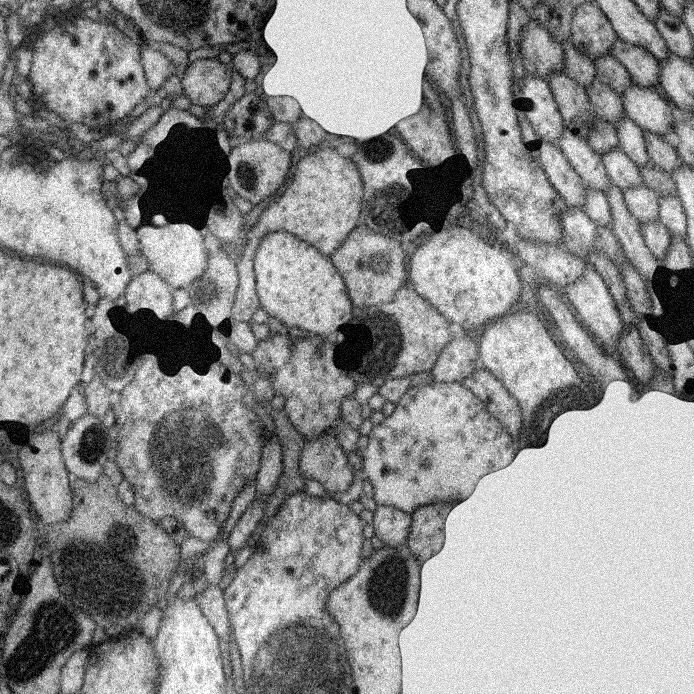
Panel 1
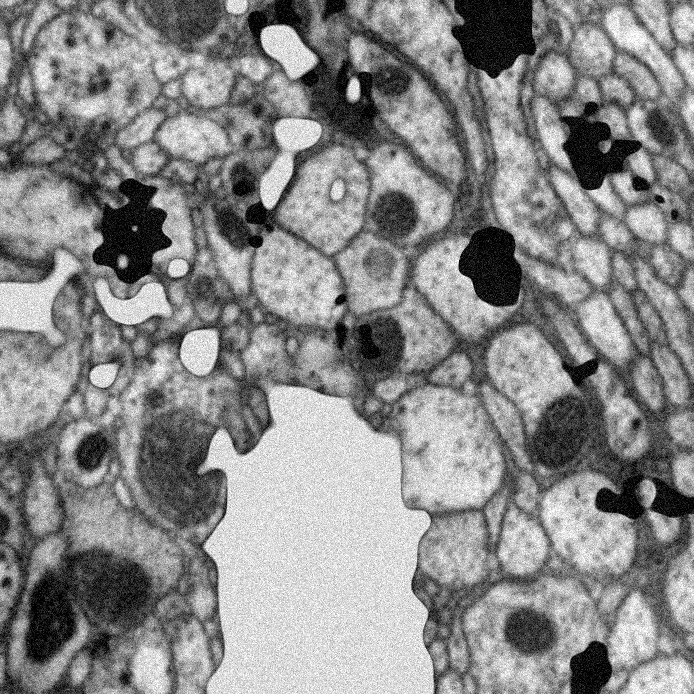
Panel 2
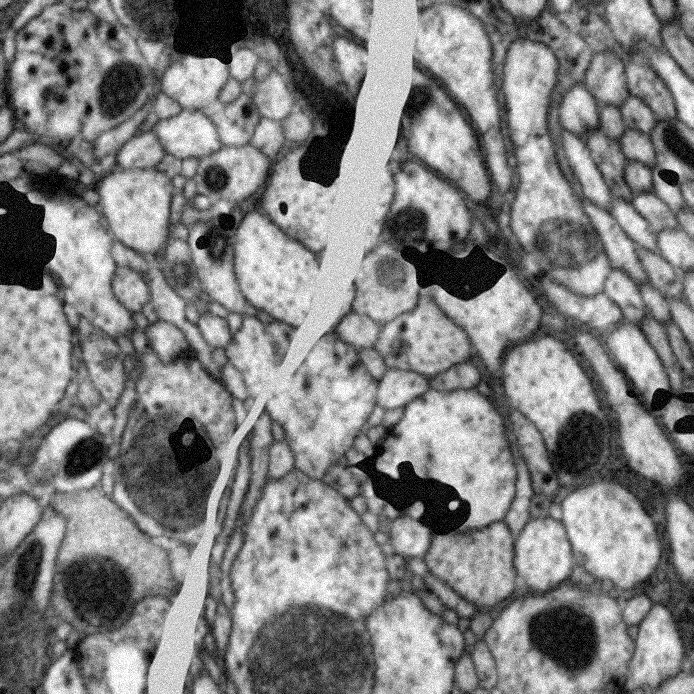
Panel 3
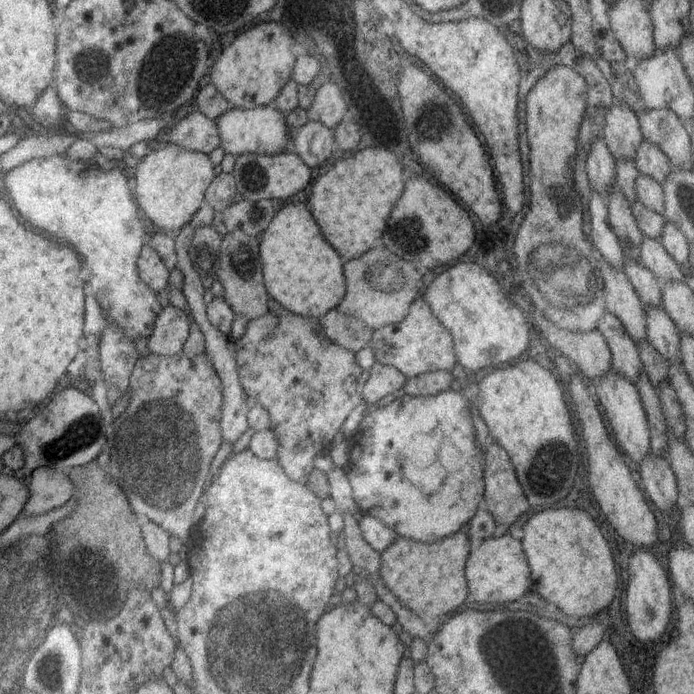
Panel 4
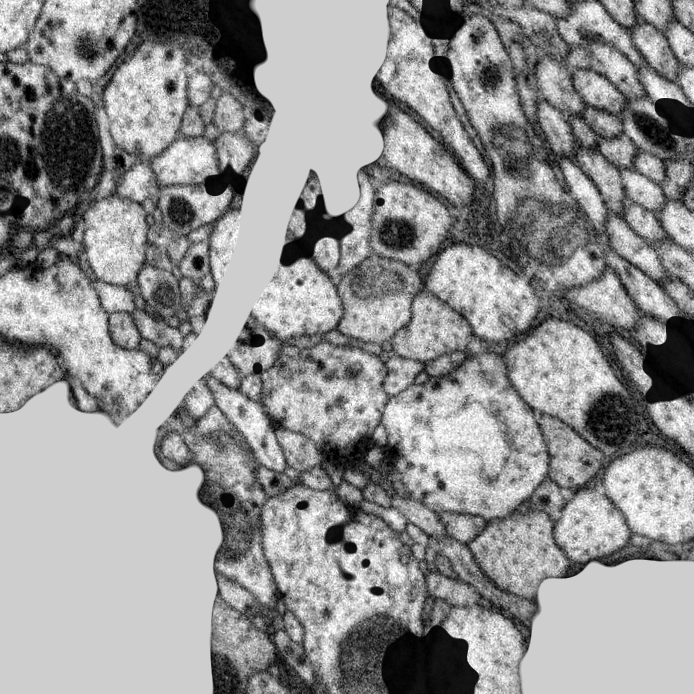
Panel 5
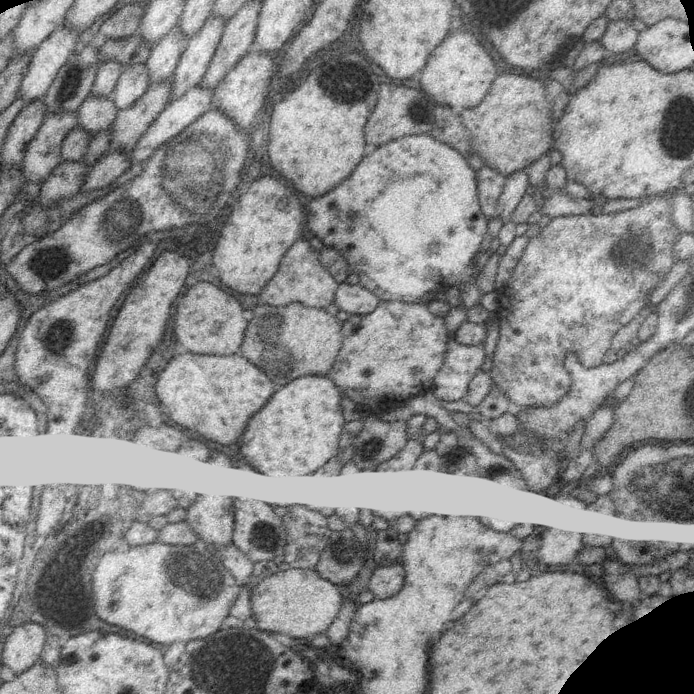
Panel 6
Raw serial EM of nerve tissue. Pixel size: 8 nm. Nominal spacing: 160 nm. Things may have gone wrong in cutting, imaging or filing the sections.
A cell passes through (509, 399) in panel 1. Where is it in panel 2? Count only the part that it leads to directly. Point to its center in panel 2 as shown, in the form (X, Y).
(506, 418)

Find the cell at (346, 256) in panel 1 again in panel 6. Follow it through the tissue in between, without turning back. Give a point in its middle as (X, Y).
(291, 341)

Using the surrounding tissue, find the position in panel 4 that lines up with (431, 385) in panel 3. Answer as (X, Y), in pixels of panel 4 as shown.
(413, 389)

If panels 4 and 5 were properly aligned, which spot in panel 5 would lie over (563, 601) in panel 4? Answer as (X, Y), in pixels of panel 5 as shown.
(659, 529)

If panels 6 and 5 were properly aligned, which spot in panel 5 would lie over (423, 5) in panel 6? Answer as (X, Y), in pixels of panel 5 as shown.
(676, 518)

